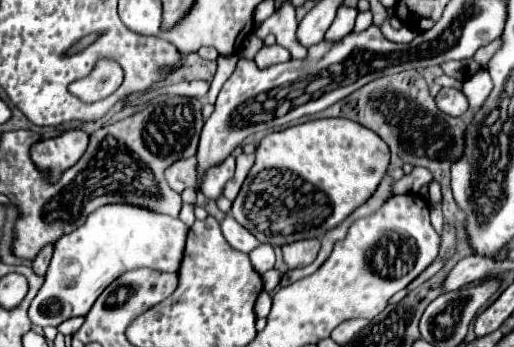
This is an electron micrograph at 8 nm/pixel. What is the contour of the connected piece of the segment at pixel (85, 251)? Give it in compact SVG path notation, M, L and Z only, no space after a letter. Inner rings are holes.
M114 204L98 208L84 226L80 226L76 232L62 236L54 244L54 256L50 262L50 268L46 272L44 284L38 290L36 298L30 304L28 318L34 326L46 328L46 326L60 326L64 320L74 316L86 316L96 302L96 298L104 292L108 284L112 284L120 274L132 270L132 268L152 268L160 272L178 272L184 252L188 226L176 218L170 216L156 216L156 212L144 212L140 208L132 208L130 204Z

